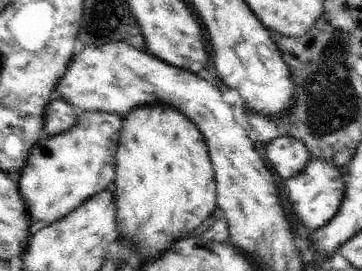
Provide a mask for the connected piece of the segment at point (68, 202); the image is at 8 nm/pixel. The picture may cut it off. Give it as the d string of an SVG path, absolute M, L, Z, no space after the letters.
M85 111L68 131L40 140L36 147L32 147L22 177L17 177L32 224L37 221L51 224L62 219L114 181L115 155L122 124L120 114Z

